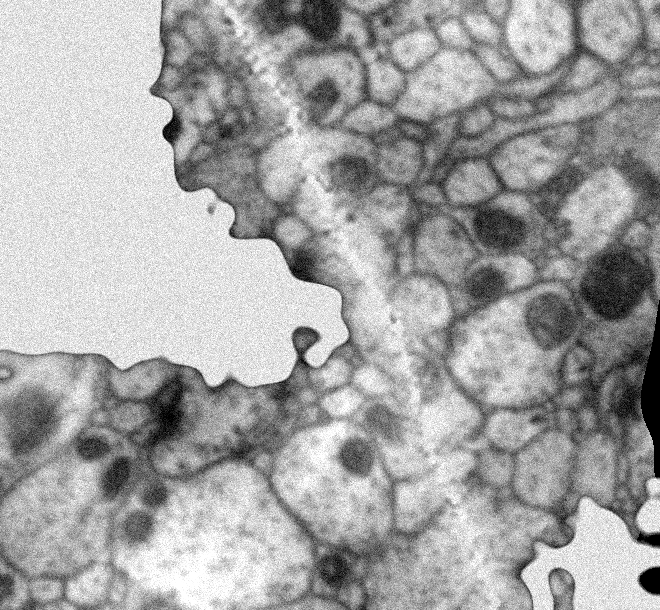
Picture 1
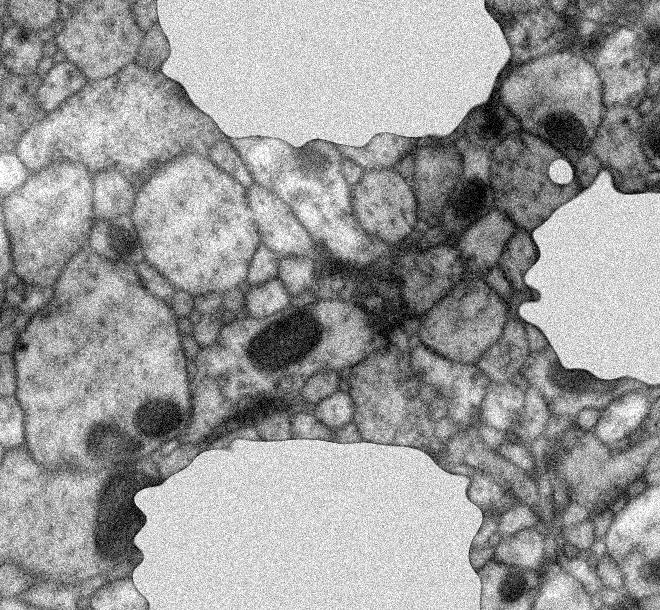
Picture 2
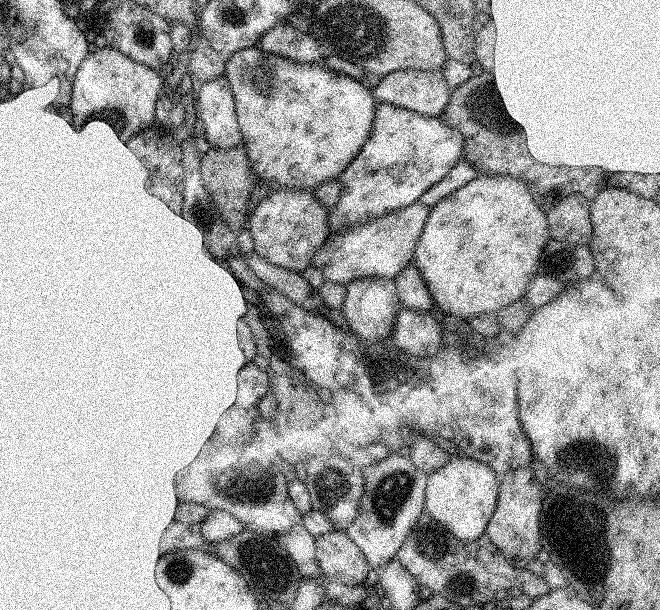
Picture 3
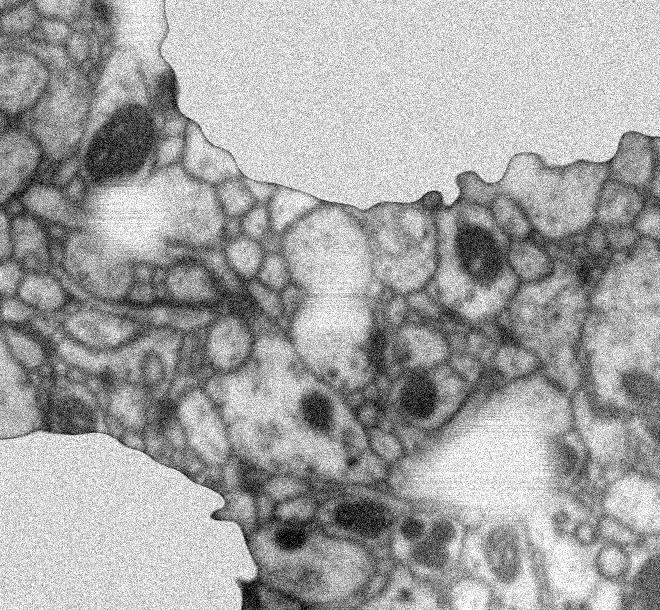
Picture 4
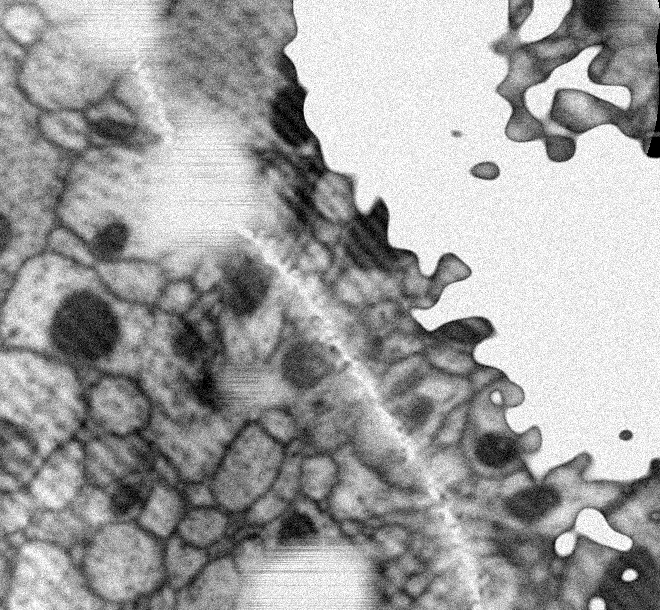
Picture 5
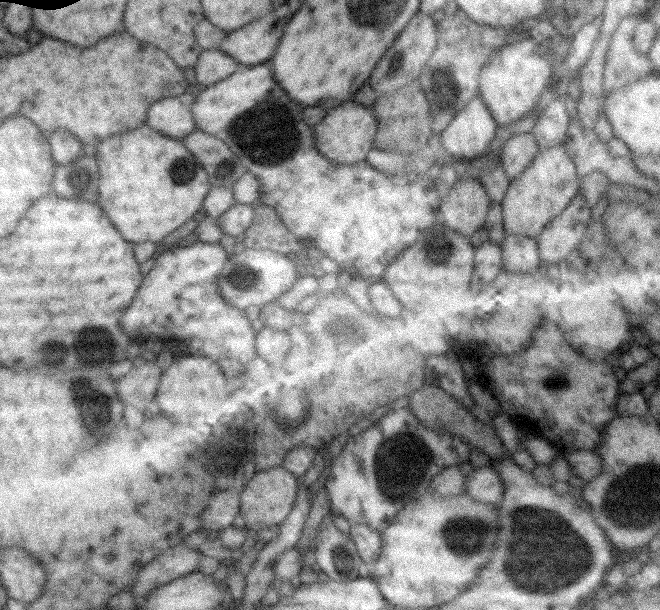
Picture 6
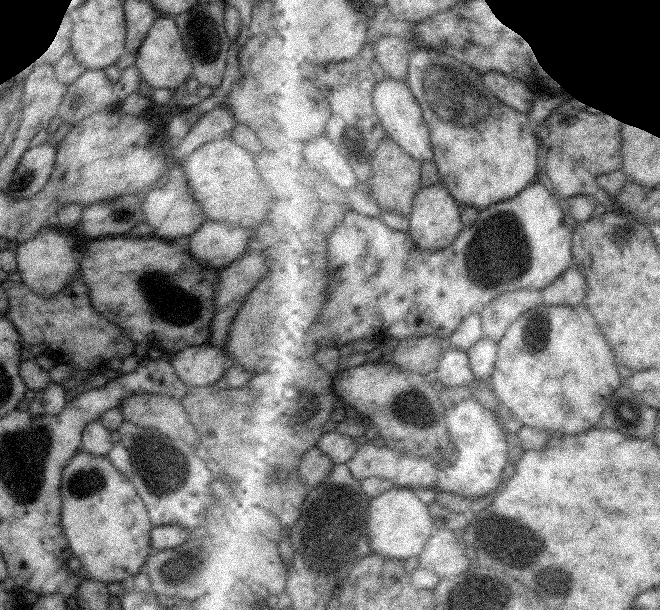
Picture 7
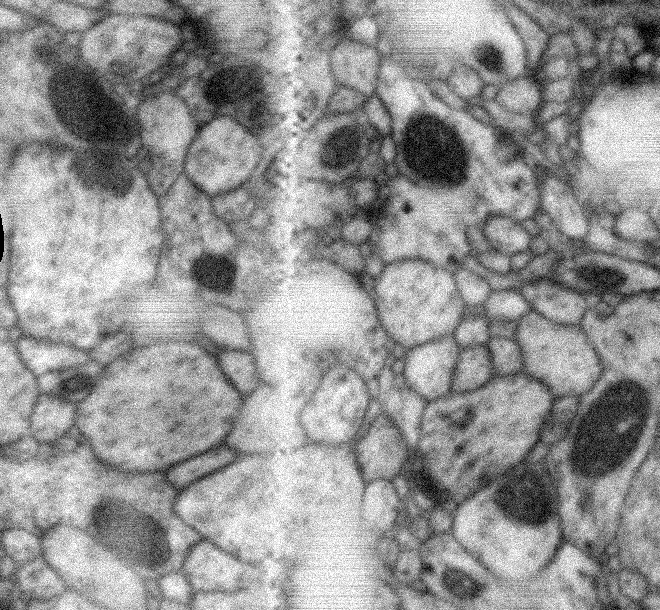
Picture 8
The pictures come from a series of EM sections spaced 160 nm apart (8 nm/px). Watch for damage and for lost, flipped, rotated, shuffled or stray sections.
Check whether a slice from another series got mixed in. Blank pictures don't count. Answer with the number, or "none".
none

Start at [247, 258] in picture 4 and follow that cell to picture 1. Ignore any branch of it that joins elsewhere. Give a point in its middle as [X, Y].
[384, 80]

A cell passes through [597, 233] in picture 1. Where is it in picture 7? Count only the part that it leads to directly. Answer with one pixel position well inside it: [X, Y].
[308, 25]

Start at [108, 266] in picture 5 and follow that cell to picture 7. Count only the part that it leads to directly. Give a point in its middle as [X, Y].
[496, 319]

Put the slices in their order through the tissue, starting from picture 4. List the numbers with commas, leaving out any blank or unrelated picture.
4, 8, 3, 2, 5, 7, 6, 1

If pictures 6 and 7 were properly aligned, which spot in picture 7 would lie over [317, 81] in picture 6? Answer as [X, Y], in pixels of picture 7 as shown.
[484, 178]

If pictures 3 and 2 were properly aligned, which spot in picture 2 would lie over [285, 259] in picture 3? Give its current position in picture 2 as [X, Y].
[380, 245]

